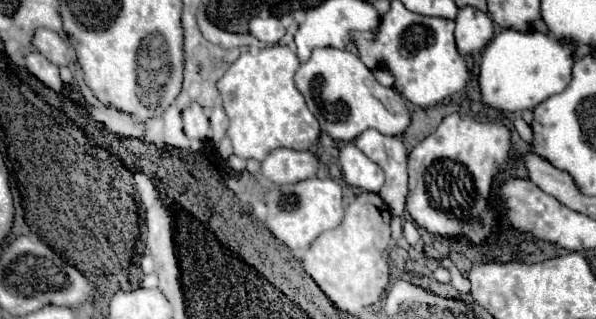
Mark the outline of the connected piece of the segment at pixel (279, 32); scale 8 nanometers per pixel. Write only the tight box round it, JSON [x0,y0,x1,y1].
[249,17,285,45]

